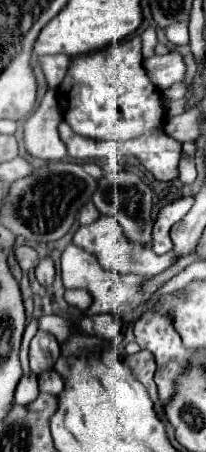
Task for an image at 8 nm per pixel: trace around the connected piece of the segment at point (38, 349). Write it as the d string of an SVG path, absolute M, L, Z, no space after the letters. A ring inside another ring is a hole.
M38 330L30 342L30 368L36 374L46 372L56 364L58 358L60 358L58 340L50 332Z

